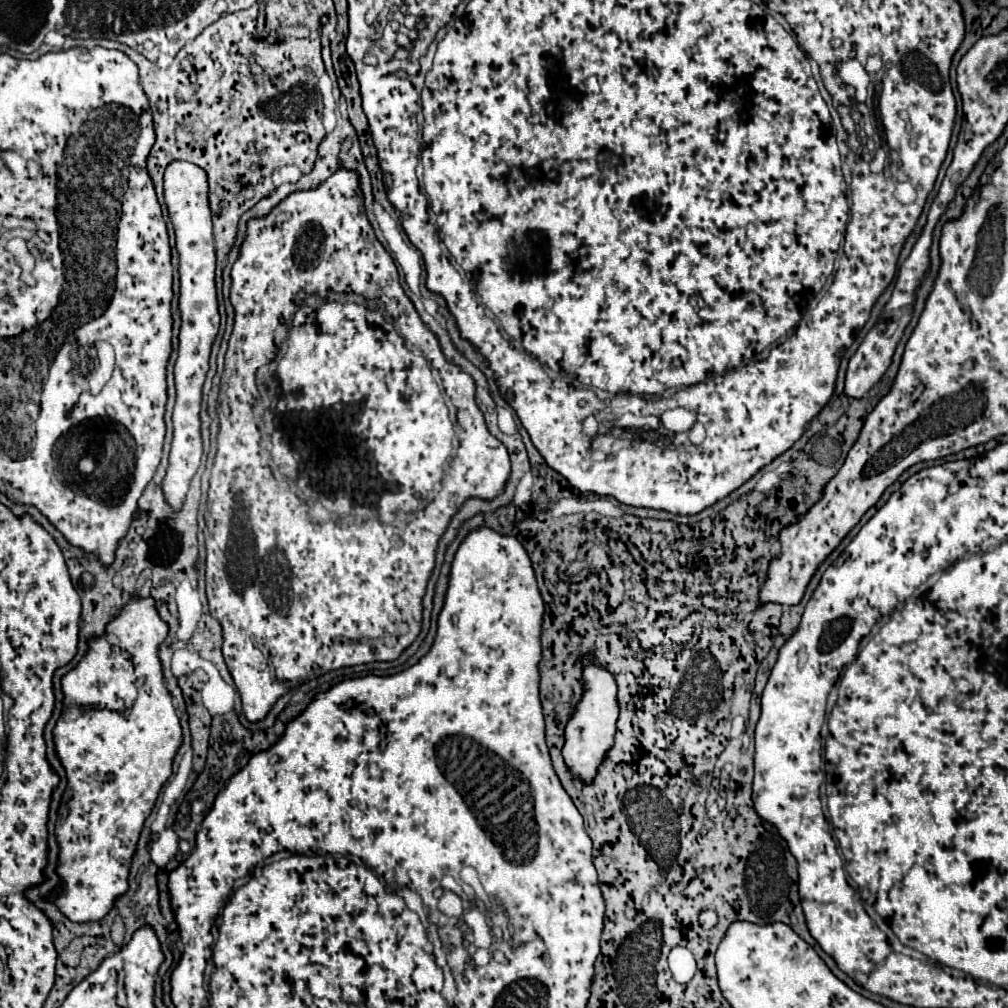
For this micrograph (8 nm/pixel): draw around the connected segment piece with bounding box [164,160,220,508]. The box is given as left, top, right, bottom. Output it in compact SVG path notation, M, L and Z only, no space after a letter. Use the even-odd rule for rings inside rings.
M172 162L164 172L164 198L168 204L170 220L176 228L176 250L180 256L180 314L182 314L182 328L180 328L180 346L178 346L178 360L174 366L176 376L176 406L174 406L174 440L170 450L170 466L164 478L164 492L168 502L178 508L182 504L184 492L192 476L196 474L202 462L202 386L208 374L208 360L212 342L220 328L220 314L218 314L218 298L216 298L216 248L212 236L212 216L208 206L208 182L202 168L190 162Z

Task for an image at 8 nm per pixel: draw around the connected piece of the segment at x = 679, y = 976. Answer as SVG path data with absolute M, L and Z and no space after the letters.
M674 948L668 956L668 964L674 974L674 980L680 984L690 982L690 978L694 976L694 956L686 948Z

